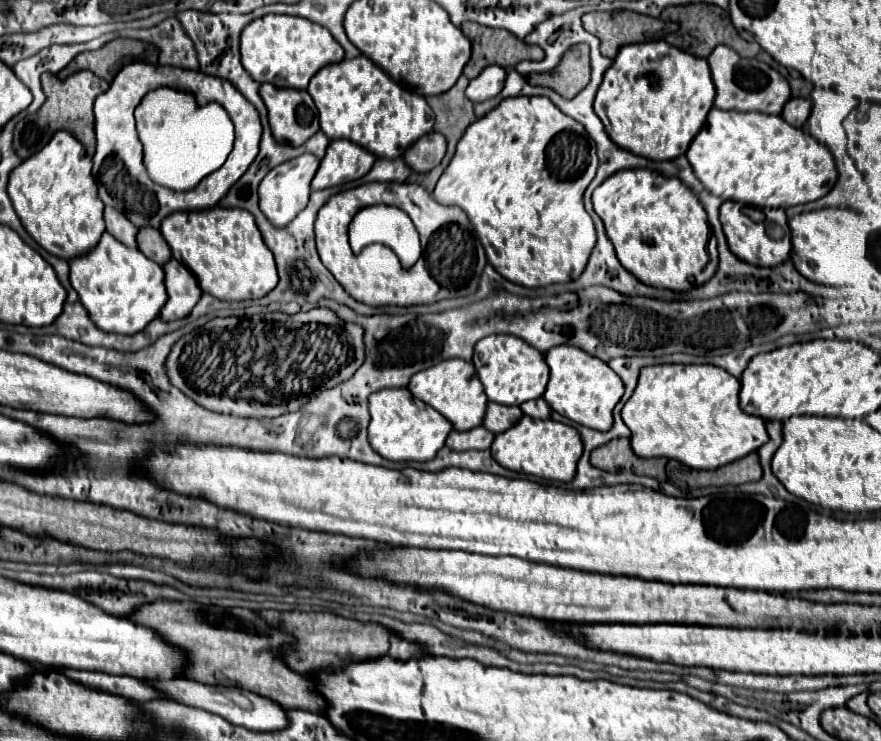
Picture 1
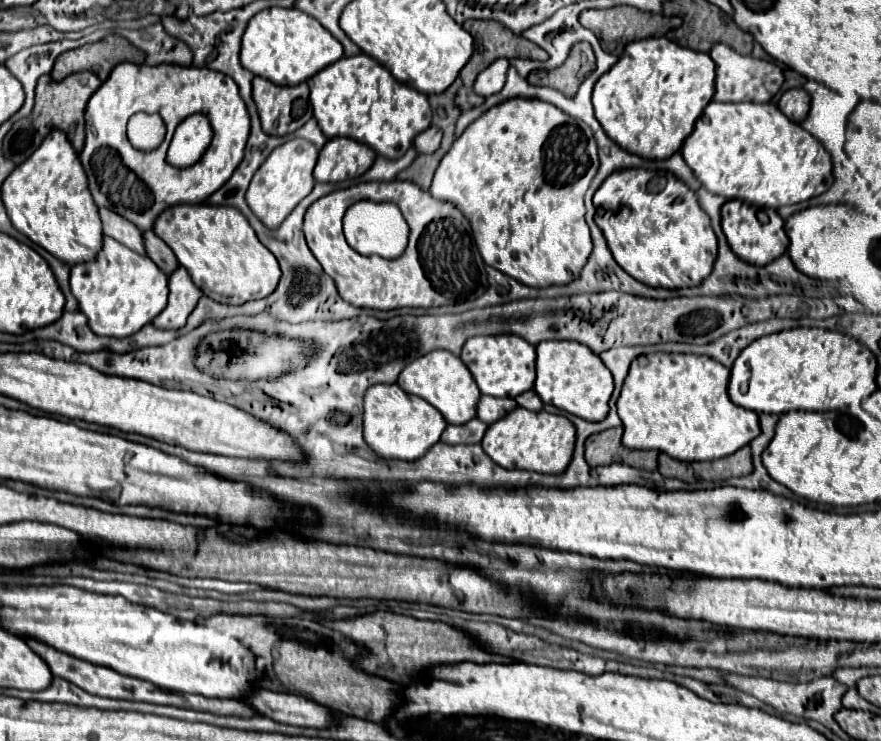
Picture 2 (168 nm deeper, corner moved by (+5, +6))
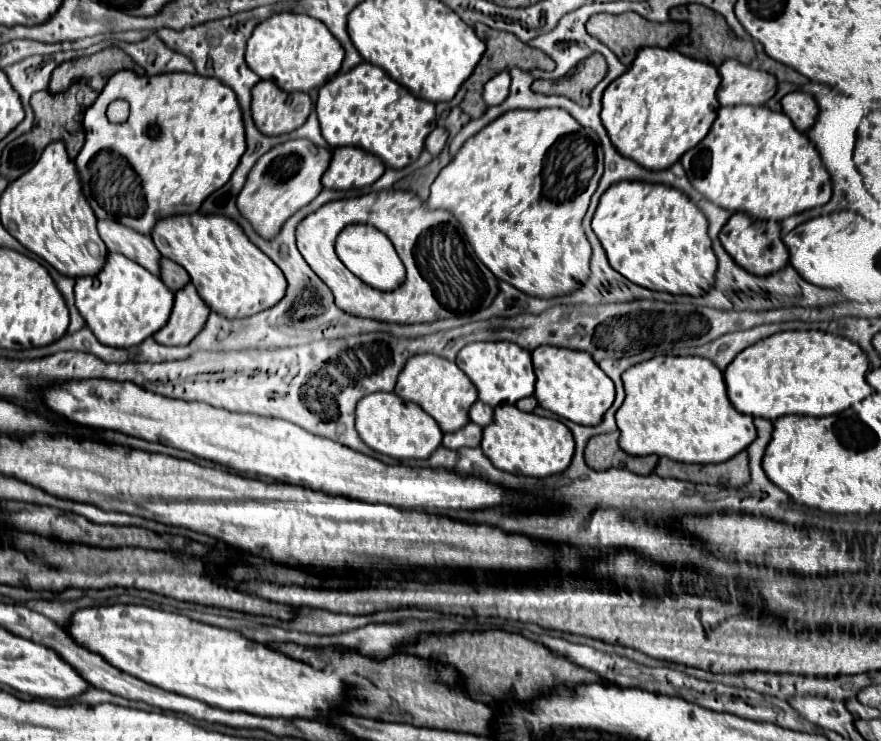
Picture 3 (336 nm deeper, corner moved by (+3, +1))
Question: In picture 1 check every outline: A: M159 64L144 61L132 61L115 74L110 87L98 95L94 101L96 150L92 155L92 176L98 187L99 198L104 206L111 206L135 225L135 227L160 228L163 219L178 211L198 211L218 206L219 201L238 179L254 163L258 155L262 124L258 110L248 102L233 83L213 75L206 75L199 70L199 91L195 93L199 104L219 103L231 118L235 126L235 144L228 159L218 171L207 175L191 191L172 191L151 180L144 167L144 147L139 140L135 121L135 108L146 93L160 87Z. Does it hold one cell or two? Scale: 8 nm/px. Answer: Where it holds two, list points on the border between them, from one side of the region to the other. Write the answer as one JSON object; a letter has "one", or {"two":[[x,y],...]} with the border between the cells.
{"A":"one"}

